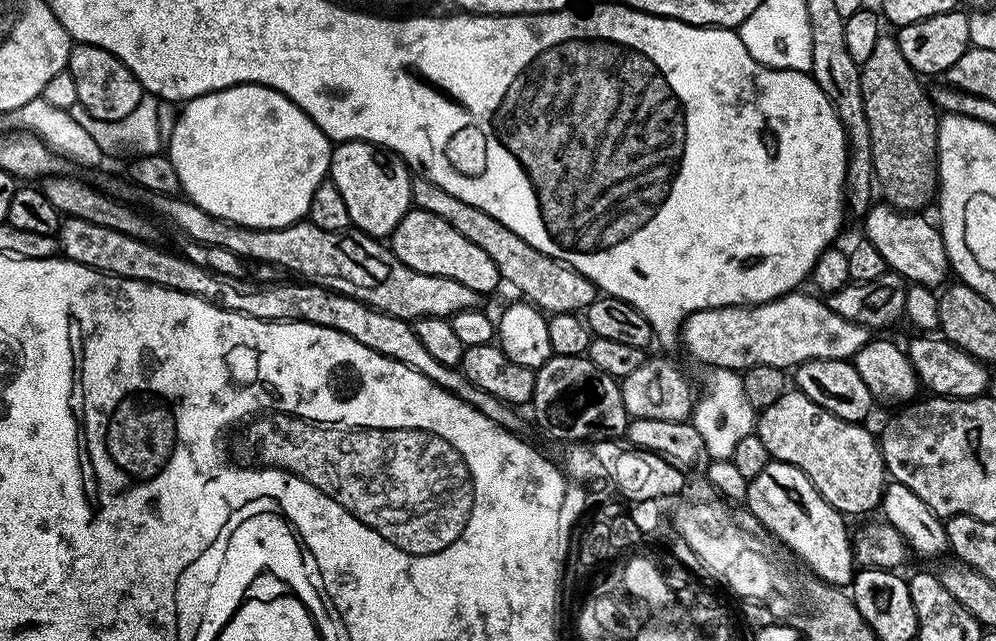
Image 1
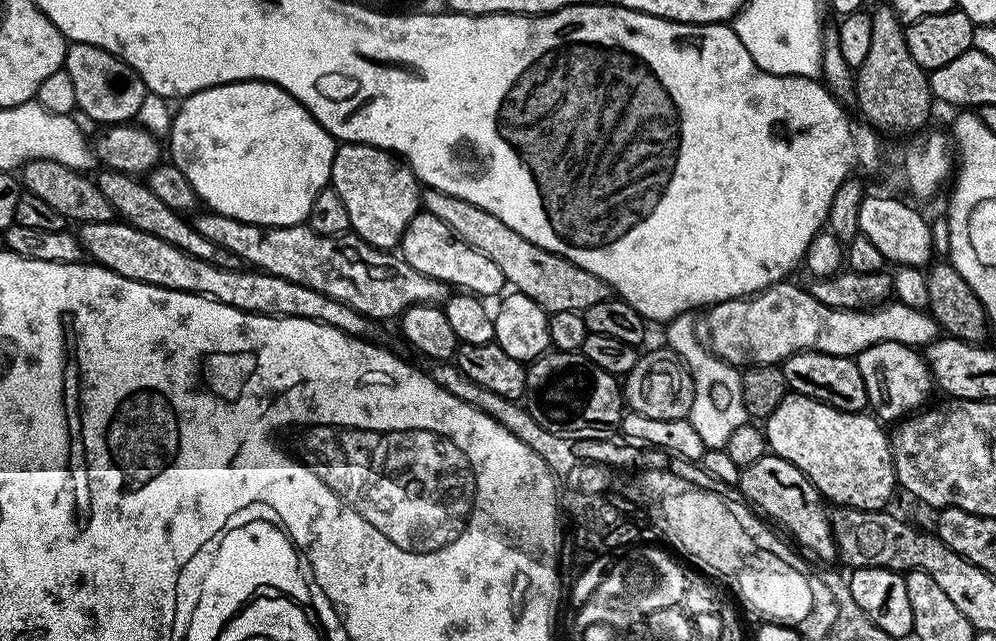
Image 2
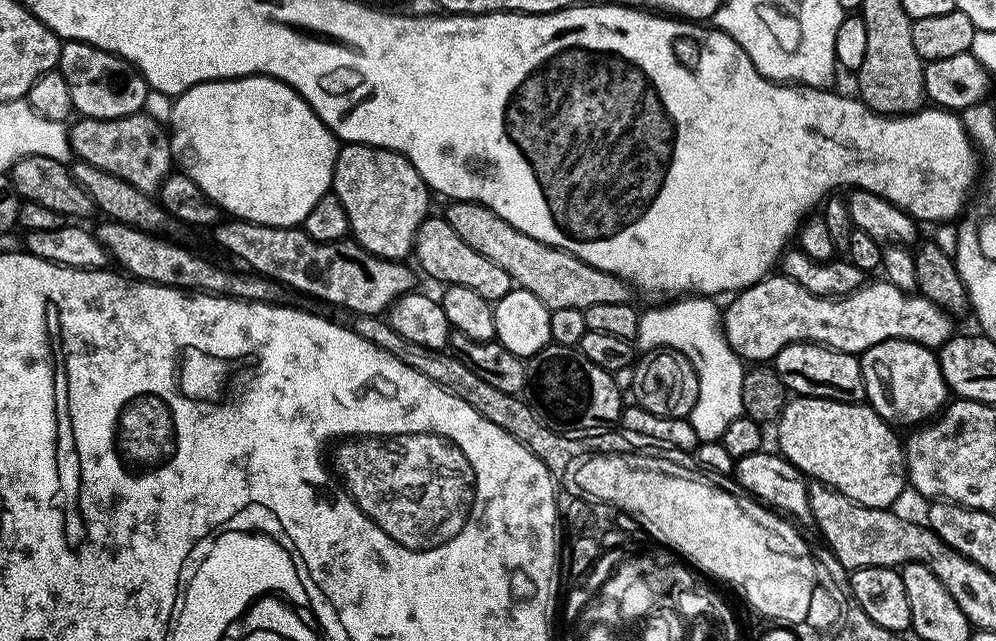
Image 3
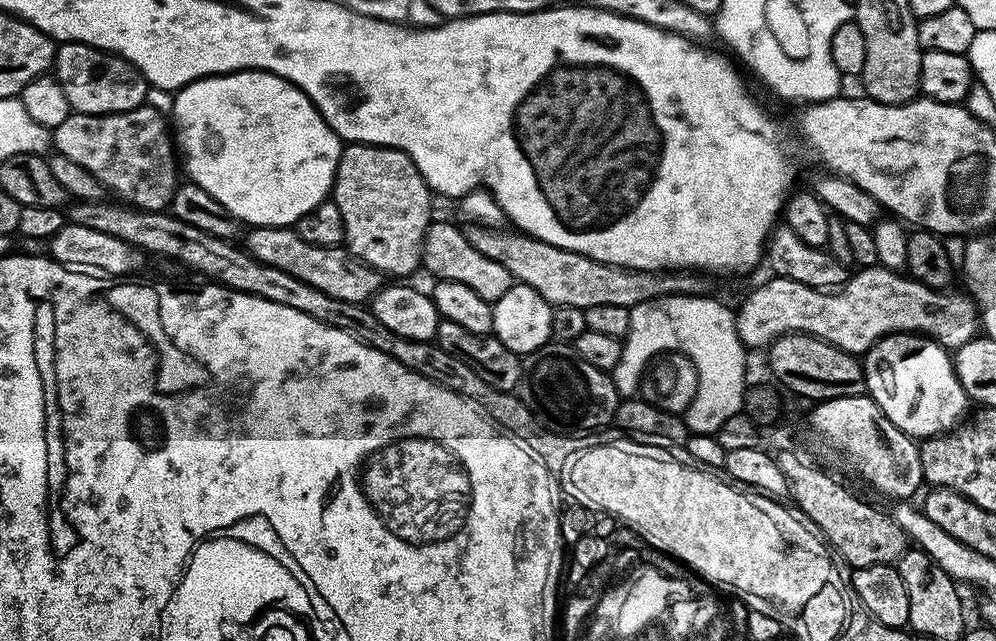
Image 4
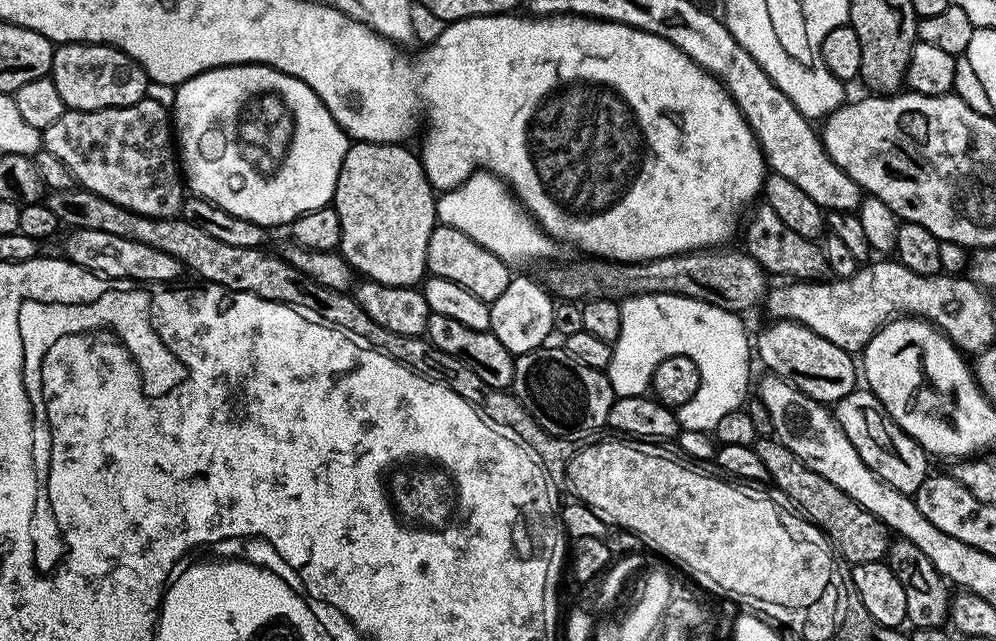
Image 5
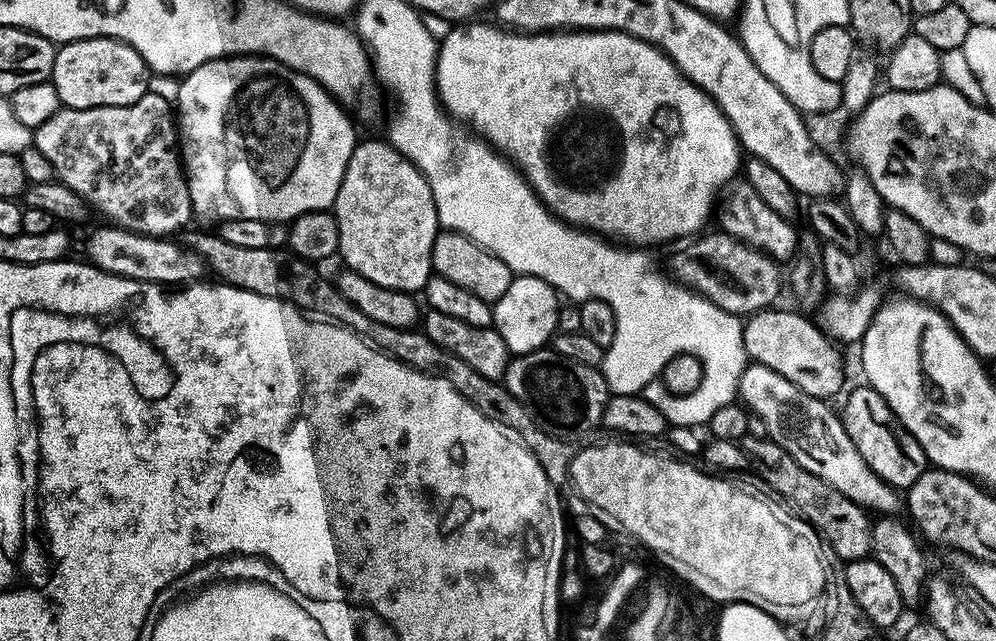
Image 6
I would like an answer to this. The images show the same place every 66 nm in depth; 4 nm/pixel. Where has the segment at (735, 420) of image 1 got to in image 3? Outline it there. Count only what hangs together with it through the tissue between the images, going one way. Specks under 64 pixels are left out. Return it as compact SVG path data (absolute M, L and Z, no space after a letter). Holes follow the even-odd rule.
M696 294L691 298L676 298L671 302L661 303L664 304L661 308L652 308L649 312L646 312L646 310L641 311L638 334L634 341L635 347L640 350L672 348L676 352L682 352L695 366L696 377L700 383L700 393L688 419L691 425L694 426L697 439L701 443L719 441L723 437L726 426L730 426L730 422L734 422L738 417L744 415L742 382L746 368L724 336L722 312L719 307L716 309L716 303L715 299Z

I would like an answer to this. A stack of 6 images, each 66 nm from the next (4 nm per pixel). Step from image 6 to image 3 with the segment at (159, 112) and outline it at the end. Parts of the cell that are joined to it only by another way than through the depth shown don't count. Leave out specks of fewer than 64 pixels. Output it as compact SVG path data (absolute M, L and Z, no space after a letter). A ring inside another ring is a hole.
M143 111L109 120L77 119L68 128L68 140L76 160L85 160L149 194L159 193L162 182L174 168L169 129Z

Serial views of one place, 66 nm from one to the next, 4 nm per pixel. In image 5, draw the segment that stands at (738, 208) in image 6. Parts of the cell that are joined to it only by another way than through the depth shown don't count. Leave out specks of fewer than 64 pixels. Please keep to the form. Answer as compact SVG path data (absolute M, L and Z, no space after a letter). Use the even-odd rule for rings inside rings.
M761 203L761 208L752 217L750 216L742 228L745 244L743 247L749 256L753 256L764 267L765 272L773 277L784 276L780 278L791 278L796 282L820 282L829 275L823 247L817 241L802 238L802 234L790 230L790 226L786 226L786 222L782 222L782 218L774 214L768 203Z

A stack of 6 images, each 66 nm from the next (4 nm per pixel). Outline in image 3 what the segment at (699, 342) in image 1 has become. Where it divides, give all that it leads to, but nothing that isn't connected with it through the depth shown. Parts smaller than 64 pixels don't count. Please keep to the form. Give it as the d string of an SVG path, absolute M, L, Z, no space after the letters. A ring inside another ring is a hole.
M769 274L757 284L735 293L729 300L732 301L729 302L728 309L725 307L722 312L724 336L744 362L775 361L778 353L791 344L825 344L827 348L839 352L862 354L868 348L878 346L887 340L913 340L927 348L939 350L954 335L951 324L953 321L949 313L927 300L925 296L904 292L884 278L880 278L877 284L865 283L863 288L851 292L849 296L829 298L810 294L810 290L798 286L798 282L782 274Z

